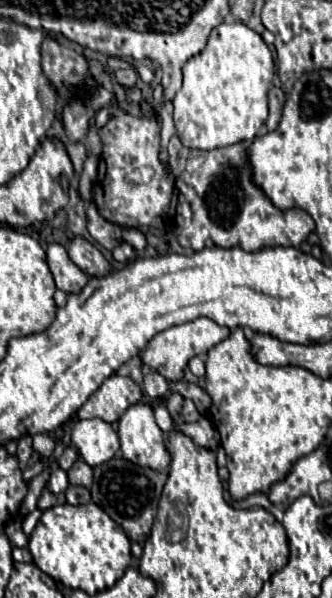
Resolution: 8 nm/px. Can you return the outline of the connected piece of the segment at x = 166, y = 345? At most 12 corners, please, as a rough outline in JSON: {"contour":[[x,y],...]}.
{"contour":[[207,317],[157,333],[141,361],[169,383],[229,329]]}

